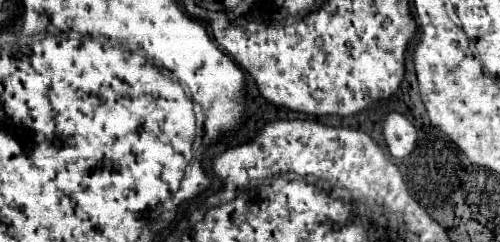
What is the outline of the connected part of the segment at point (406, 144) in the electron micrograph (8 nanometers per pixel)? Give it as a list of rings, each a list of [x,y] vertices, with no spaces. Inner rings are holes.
[[[390,113],[384,117],[382,135],[384,135],[384,141],[394,159],[408,157],[414,151],[416,139],[418,139],[418,133],[416,133],[416,127],[412,125],[412,121],[408,121],[400,113]]]

